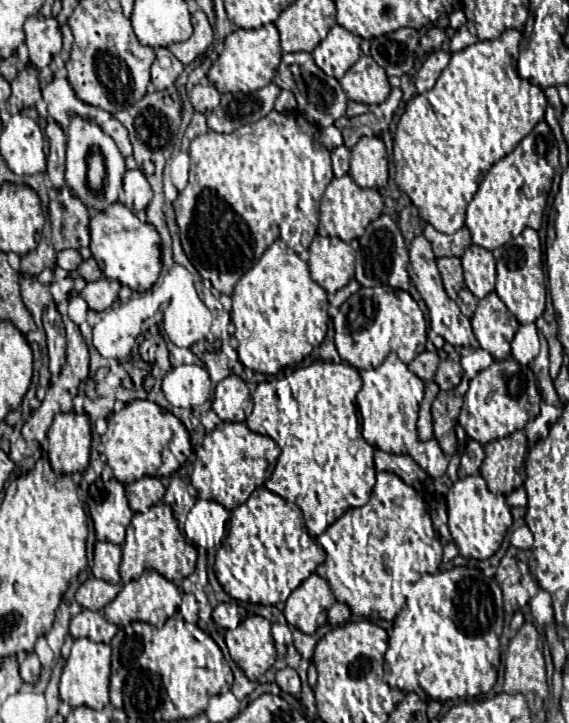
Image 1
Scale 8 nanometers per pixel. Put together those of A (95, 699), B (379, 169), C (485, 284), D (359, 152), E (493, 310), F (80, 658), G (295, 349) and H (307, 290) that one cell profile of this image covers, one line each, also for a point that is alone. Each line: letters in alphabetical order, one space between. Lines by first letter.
A F
B D
C
E
G H

